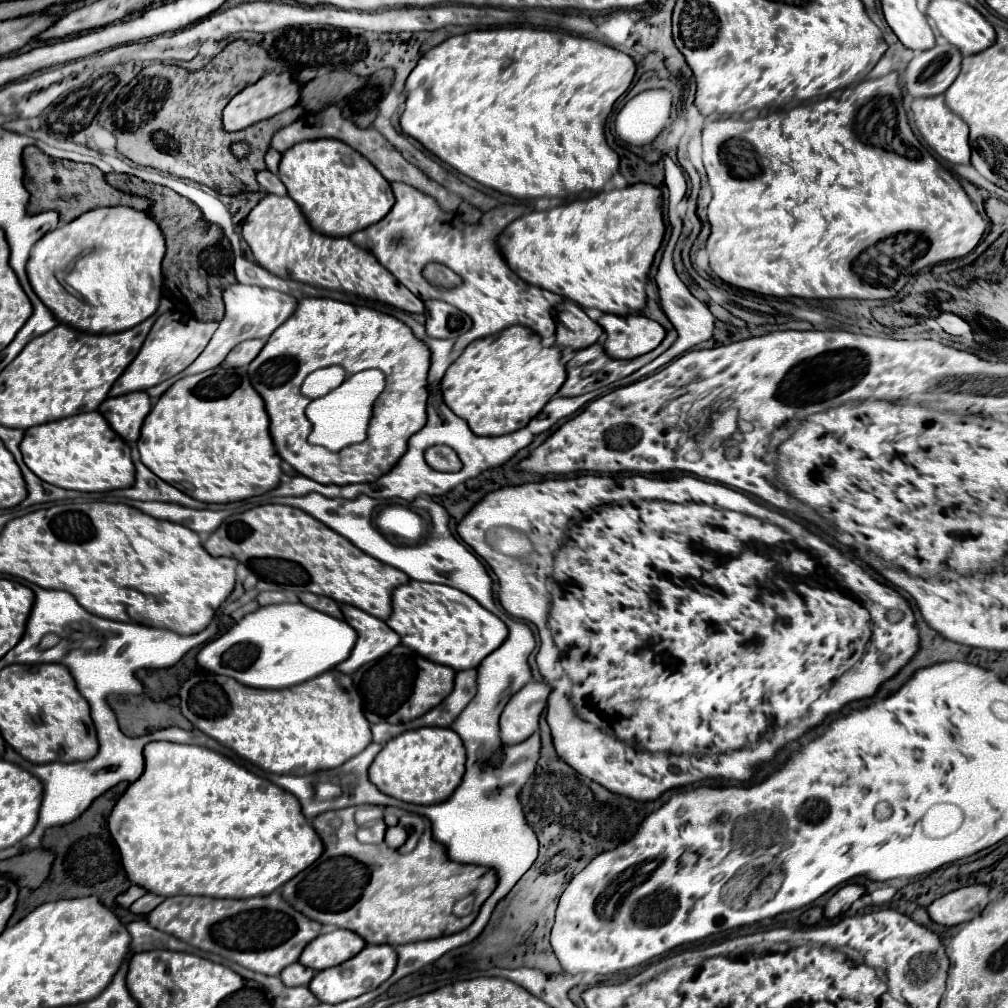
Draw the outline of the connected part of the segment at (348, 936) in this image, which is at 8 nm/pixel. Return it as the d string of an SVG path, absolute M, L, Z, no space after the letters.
M334 930L330 934L320 934L316 940L312 940L308 948L304 948L298 962L312 970L326 970L350 960L364 946L366 942L356 936L356 932Z

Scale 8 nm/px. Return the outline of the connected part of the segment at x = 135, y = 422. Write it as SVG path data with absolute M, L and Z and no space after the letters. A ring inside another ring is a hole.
M130 392L116 398L106 398L98 412L108 420L108 424L124 436L124 440L138 440L140 426L150 412L150 398L146 392Z

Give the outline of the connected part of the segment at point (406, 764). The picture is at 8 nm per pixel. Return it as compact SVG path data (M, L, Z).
M418 728L392 738L370 766L370 780L376 788L392 798L430 804L444 802L462 782L466 764L466 748L452 728Z

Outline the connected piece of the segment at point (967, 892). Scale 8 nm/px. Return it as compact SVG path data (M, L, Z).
M966 886L934 900L928 906L928 916L942 926L958 926L978 916L988 902L988 886Z

